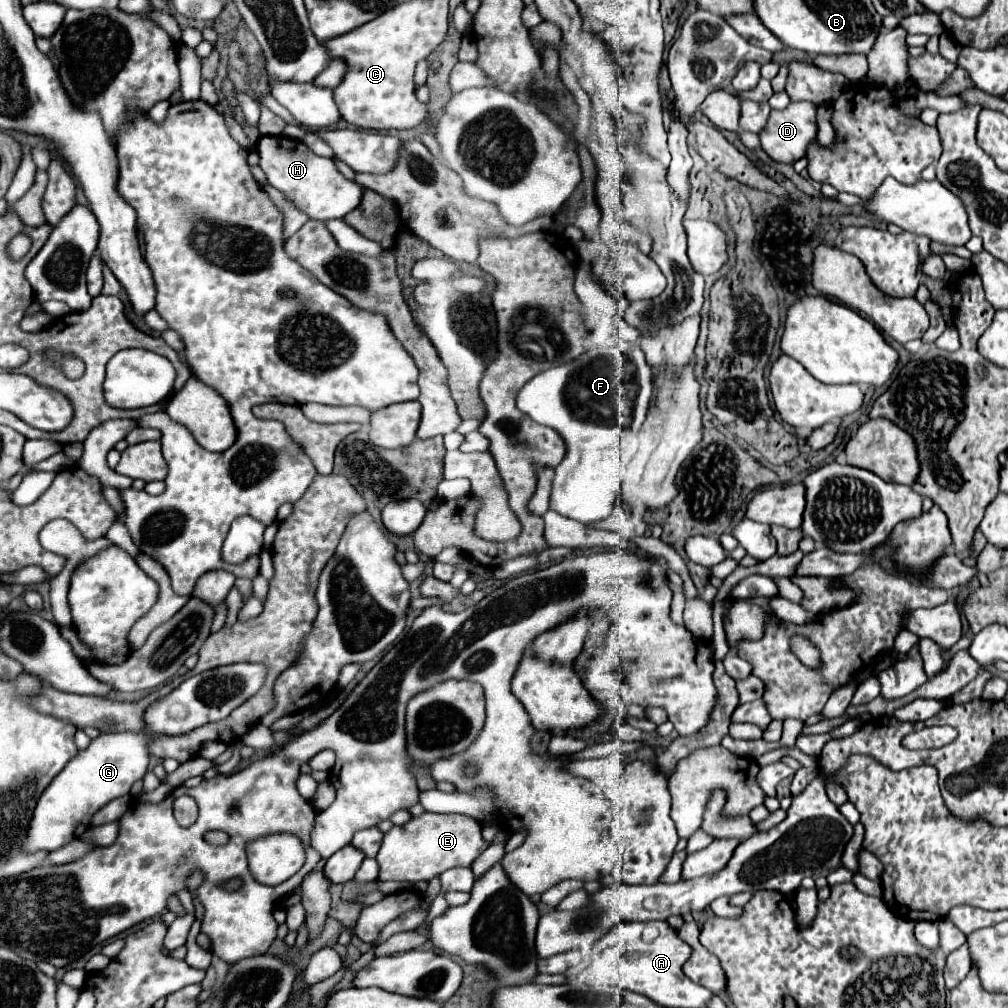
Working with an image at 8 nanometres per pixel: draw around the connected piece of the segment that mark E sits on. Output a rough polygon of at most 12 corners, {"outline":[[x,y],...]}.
{"outline":[[463,814],[393,826],[379,880],[431,880],[489,846]]}

